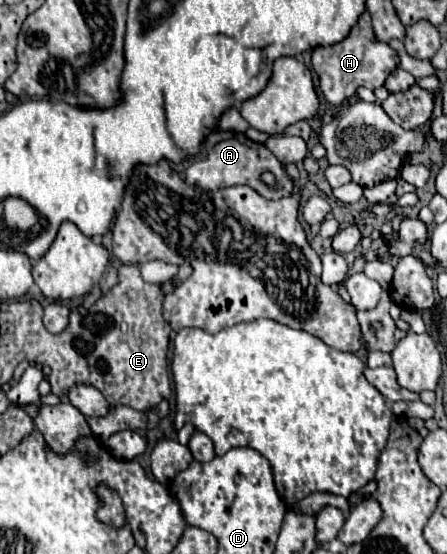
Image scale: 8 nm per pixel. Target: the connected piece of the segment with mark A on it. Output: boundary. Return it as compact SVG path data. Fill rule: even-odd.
M216 129L210 135L204 137L204 151L206 157L200 161L194 161L188 169L186 169L186 183L188 185L200 185L206 191L218 191L224 187L232 187L232 185L248 185L254 191L258 191L262 197L266 199L282 199L282 197L290 197L294 191L294 181L288 177L284 165L260 143L252 143L244 137L244 133L232 133L232 131L222 131ZM262 171L272 171L278 177L278 187L270 189L266 187L258 177Z

